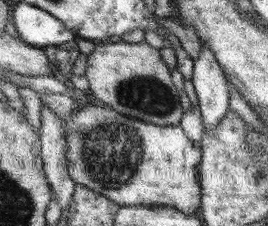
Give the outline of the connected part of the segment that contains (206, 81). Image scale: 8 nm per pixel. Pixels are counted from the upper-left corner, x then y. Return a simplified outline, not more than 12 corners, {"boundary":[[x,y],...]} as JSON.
{"boundary":[[202,47],[192,83],[205,130],[230,110],[227,80],[216,55]]}

